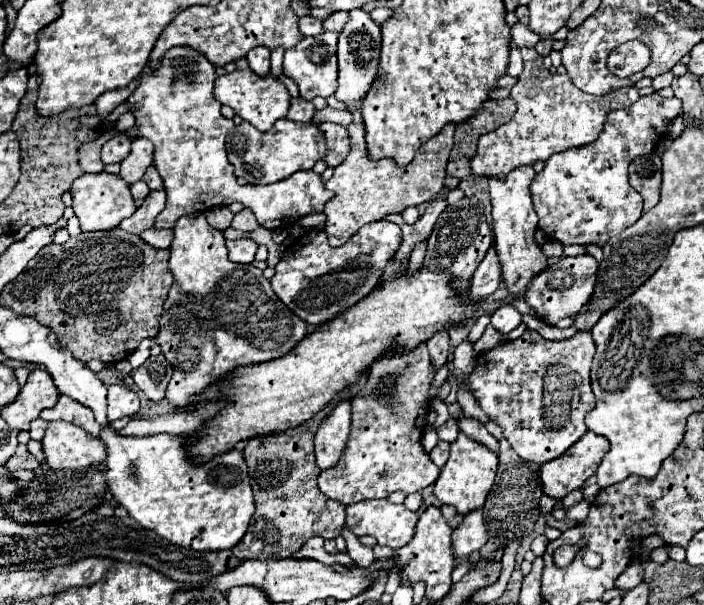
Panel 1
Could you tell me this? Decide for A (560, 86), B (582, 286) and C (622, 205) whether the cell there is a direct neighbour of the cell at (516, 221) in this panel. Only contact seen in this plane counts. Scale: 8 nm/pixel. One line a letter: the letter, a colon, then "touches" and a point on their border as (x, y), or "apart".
A: touches (510, 171)
B: touches (530, 279)
C: touches (532, 201)

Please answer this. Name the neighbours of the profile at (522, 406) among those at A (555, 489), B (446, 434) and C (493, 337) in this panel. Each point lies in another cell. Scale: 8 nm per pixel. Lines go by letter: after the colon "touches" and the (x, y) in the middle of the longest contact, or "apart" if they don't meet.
A: touches (567, 449)
B: apart
C: touches (491, 348)

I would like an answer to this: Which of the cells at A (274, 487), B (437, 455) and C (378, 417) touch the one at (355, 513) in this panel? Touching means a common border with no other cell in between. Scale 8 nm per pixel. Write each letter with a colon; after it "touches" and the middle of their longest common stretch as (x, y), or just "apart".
A: touches (344, 515)
B: apart
C: touches (365, 500)

